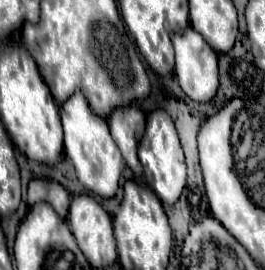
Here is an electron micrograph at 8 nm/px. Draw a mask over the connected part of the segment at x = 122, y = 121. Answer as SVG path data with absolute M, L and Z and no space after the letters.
M135 105L127 109L115 109L115 113L111 113L109 117L109 129L127 167L133 171L135 177L141 177L143 167L139 165L137 157L137 143L145 129L145 115Z

